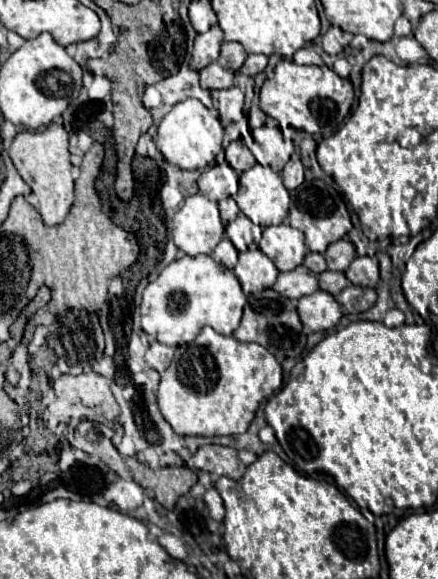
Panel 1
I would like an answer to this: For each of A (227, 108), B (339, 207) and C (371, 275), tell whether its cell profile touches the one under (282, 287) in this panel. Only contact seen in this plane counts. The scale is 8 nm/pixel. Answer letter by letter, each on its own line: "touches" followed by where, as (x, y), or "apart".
A: apart
B: apart
C: apart

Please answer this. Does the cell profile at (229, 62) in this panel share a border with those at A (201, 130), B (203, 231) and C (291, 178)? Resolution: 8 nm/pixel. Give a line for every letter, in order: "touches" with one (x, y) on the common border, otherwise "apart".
A: apart
B: apart
C: apart

